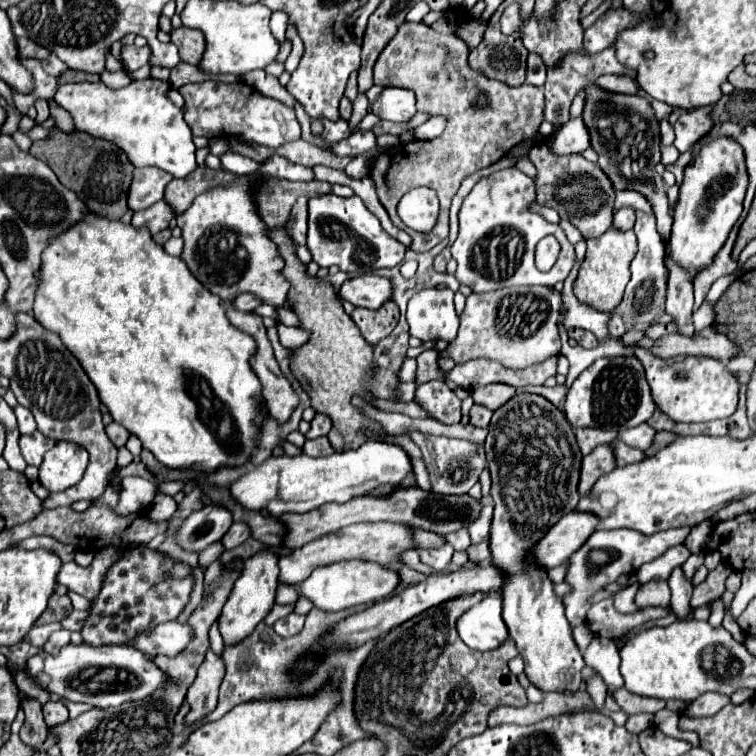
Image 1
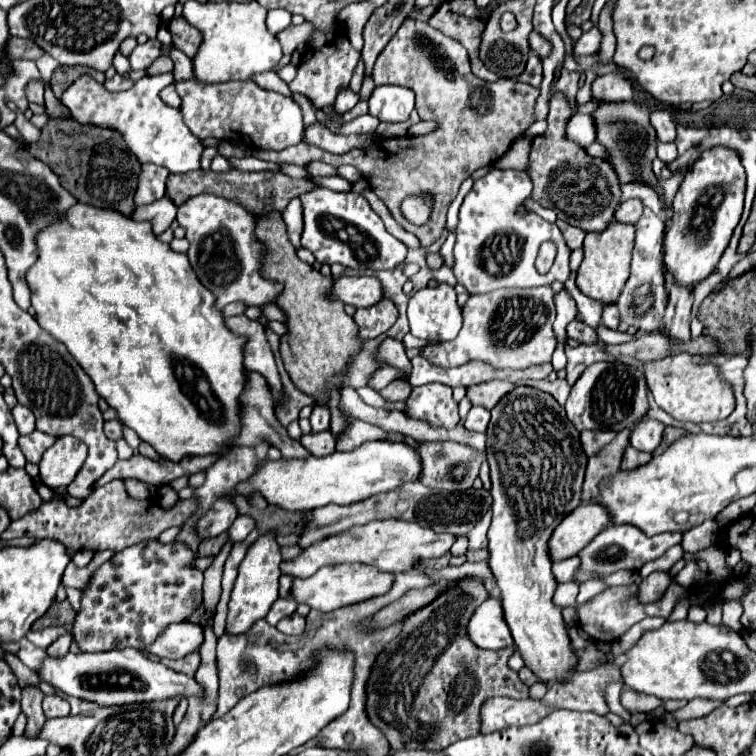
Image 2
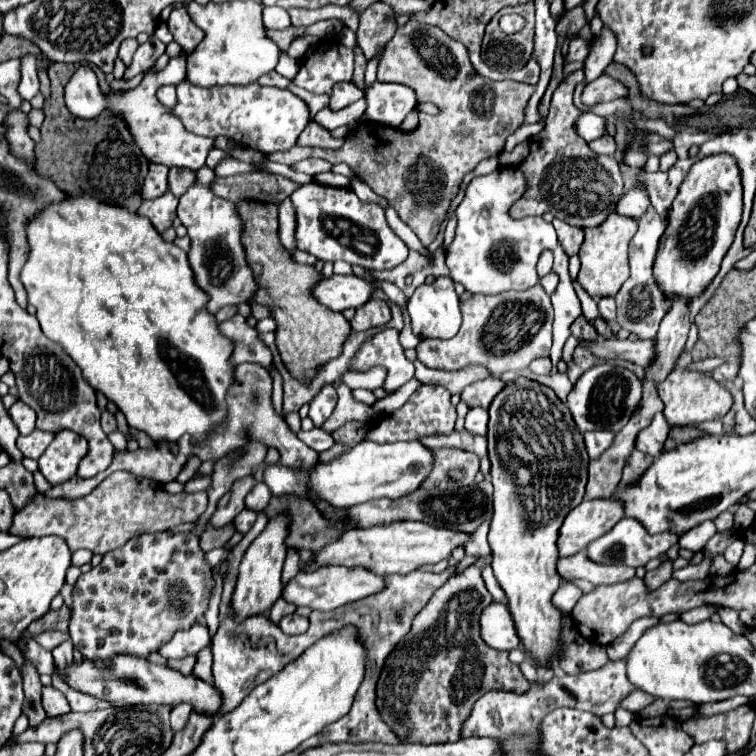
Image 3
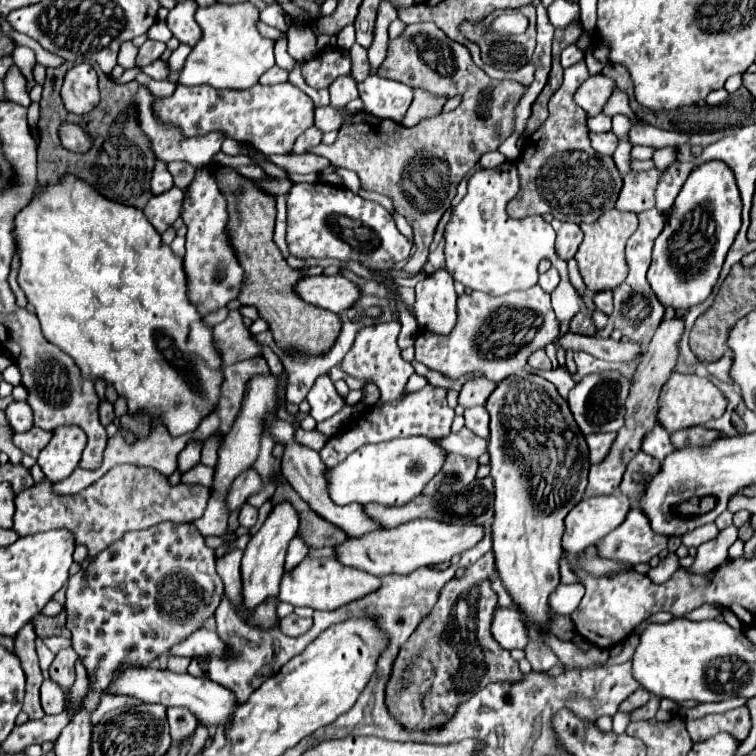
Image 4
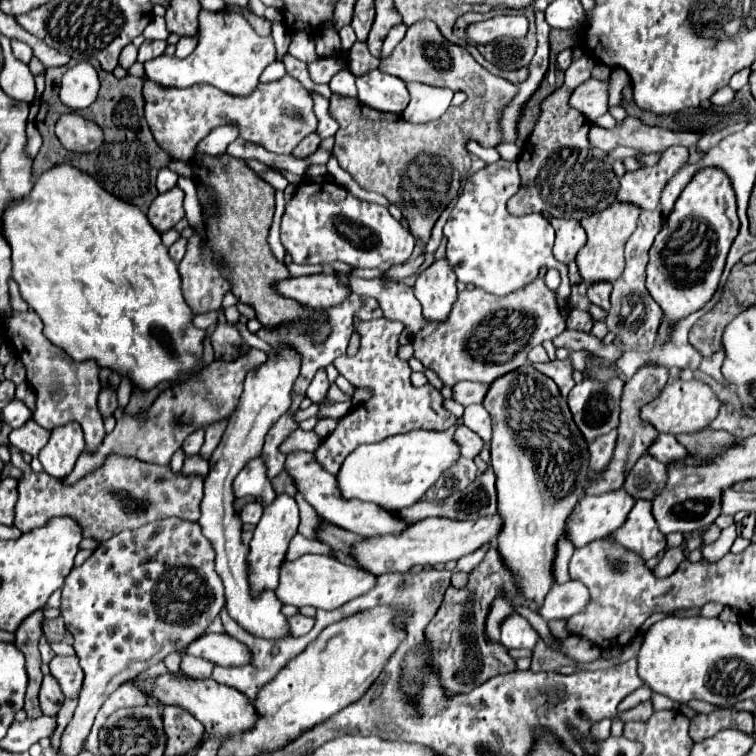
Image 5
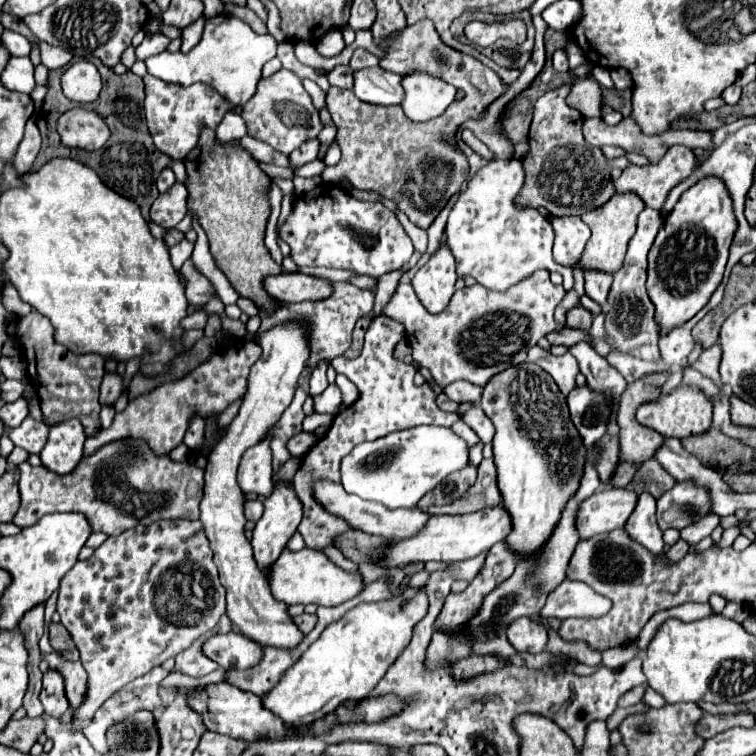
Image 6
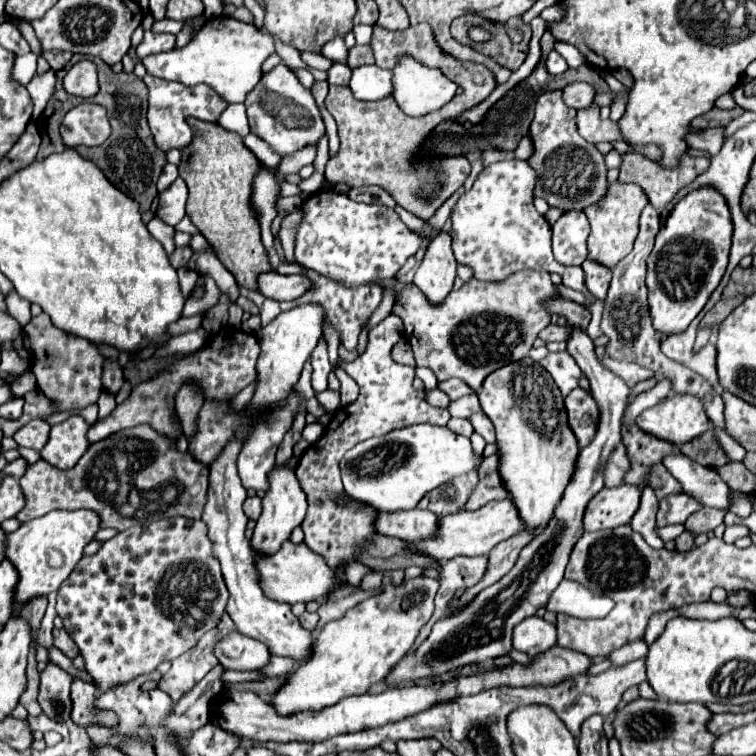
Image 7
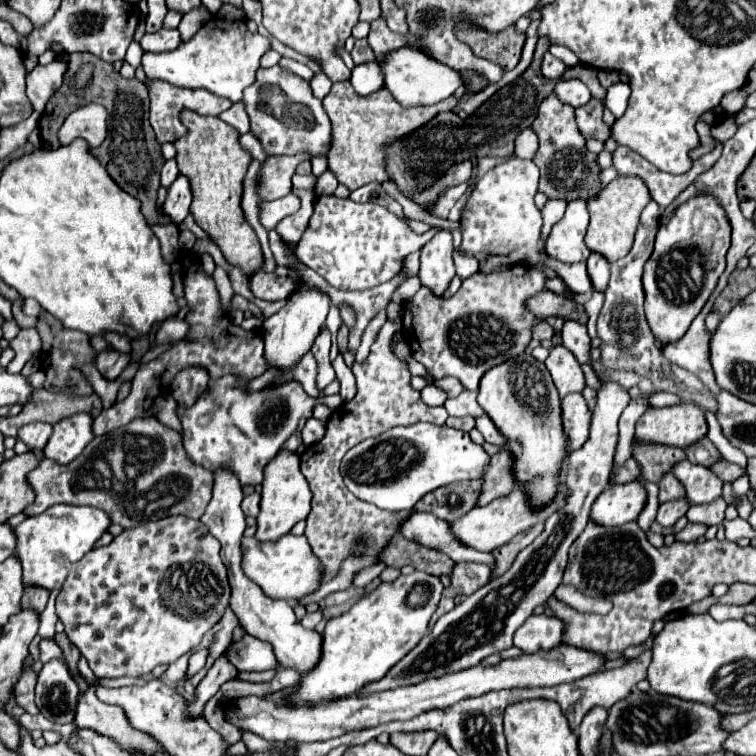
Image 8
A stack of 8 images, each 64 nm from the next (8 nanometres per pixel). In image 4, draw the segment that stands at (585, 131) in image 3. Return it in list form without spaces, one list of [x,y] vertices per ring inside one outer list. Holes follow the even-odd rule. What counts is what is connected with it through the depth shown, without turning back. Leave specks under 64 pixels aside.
[[[604,114],[588,118],[588,132],[590,132],[590,134],[608,132],[610,128],[612,128],[612,122],[610,122],[610,118],[608,118],[608,116],[604,116]]]

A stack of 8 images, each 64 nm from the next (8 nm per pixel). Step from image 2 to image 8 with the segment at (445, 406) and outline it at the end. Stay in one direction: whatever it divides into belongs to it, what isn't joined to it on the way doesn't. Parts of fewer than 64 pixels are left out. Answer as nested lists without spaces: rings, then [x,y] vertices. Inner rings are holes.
[[[386,320],[380,328],[370,354],[364,362],[354,362],[352,372],[358,382],[358,394],[354,400],[338,406],[334,414],[330,416],[326,424],[326,436],[308,446],[300,456],[300,472],[310,484],[312,490],[312,510],[306,518],[306,538],[312,546],[312,552],[320,558],[324,566],[324,580],[318,592],[306,596],[300,600],[300,604],[308,602],[320,602],[324,596],[346,590],[352,586],[352,578],[358,570],[372,566],[378,562],[380,552],[388,544],[388,540],[396,534],[402,520],[408,518],[410,512],[388,512],[380,510],[374,504],[362,502],[356,496],[348,492],[348,488],[342,482],[340,476],[340,460],[360,440],[380,436],[380,432],[386,432],[394,426],[410,426],[416,422],[430,422],[430,424],[444,424],[448,418],[446,408],[432,408],[426,406],[420,398],[420,392],[416,392],[410,386],[410,370],[408,364],[400,362],[392,350],[390,342],[396,332],[402,330],[402,324]]]

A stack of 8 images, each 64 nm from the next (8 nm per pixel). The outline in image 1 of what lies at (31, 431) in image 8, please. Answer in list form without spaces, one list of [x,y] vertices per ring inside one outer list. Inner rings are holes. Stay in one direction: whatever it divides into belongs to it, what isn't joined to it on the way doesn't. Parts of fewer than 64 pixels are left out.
[[[34,432],[30,436],[20,436],[20,448],[22,448],[22,456],[28,464],[32,466],[40,466],[44,454],[54,446],[56,442],[46,438],[40,432]]]

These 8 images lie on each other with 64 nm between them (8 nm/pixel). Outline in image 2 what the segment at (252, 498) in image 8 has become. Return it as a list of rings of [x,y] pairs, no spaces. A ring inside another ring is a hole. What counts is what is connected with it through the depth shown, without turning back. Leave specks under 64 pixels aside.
[[[238,516],[234,524],[228,528],[228,540],[232,544],[244,542],[252,530],[254,530],[254,520],[250,516]]]

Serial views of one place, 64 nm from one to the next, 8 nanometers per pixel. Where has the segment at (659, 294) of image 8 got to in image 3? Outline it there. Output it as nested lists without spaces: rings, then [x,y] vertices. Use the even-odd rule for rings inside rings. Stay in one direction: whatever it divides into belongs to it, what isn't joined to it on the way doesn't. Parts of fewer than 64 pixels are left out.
[[[712,154],[692,164],[684,178],[670,214],[668,226],[660,240],[654,278],[666,294],[684,298],[698,296],[718,274],[720,262],[728,252],[734,232],[742,218],[742,184],[740,168],[728,154]]]

